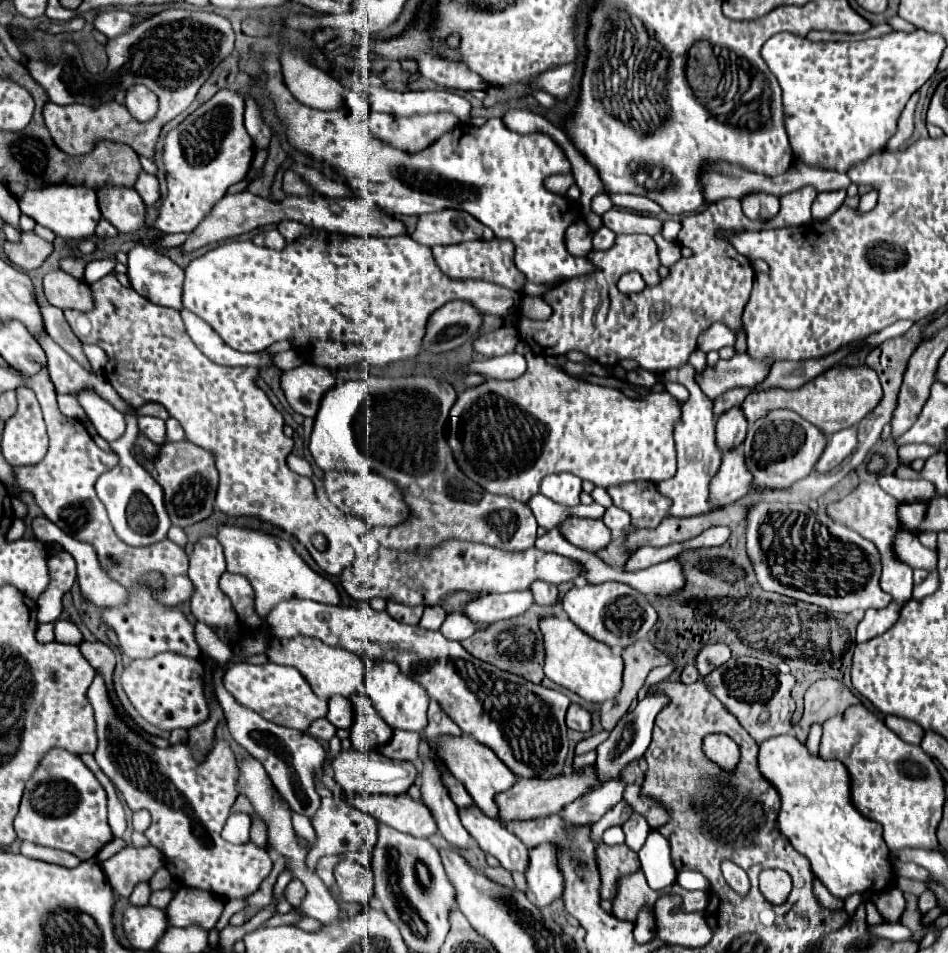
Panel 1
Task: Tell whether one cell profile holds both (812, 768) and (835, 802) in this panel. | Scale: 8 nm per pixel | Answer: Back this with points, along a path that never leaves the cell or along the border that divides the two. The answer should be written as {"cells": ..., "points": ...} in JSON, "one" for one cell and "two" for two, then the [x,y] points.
{"cells":"one","points":[[825,783]]}

